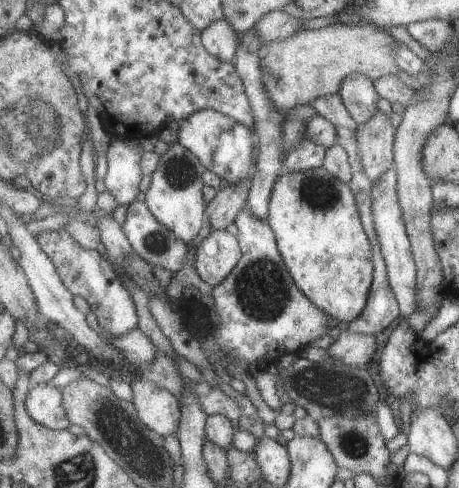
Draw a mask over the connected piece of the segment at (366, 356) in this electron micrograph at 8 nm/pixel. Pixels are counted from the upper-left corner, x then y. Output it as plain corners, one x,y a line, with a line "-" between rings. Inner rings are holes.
344,330
336,334
335,342
327,349
338,362
342,360
349,366
365,367
377,352
377,338
375,335

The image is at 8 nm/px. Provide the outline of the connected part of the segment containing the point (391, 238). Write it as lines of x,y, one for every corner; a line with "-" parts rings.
396,167
388,170
378,181
373,183
372,197
375,226
386,260
388,277
395,291
397,300
399,301
402,316
407,318
409,314
413,314
415,310
418,310
418,300
416,296
418,268
404,219
404,210
400,203
398,193
398,169

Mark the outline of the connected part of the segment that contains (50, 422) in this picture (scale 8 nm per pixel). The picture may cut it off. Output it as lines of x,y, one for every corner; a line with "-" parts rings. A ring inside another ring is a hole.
50,384
33,385
26,405
33,420
54,431
65,430
72,424
64,407
62,389

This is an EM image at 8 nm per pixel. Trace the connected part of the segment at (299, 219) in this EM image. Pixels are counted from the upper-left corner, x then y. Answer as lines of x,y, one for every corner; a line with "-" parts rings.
324,166
293,172
284,169
275,183
270,200
268,223
275,231
278,246
289,272
304,293
326,313
348,324
359,318
368,305
375,277
372,240
364,230
364,222
352,187
333,176

